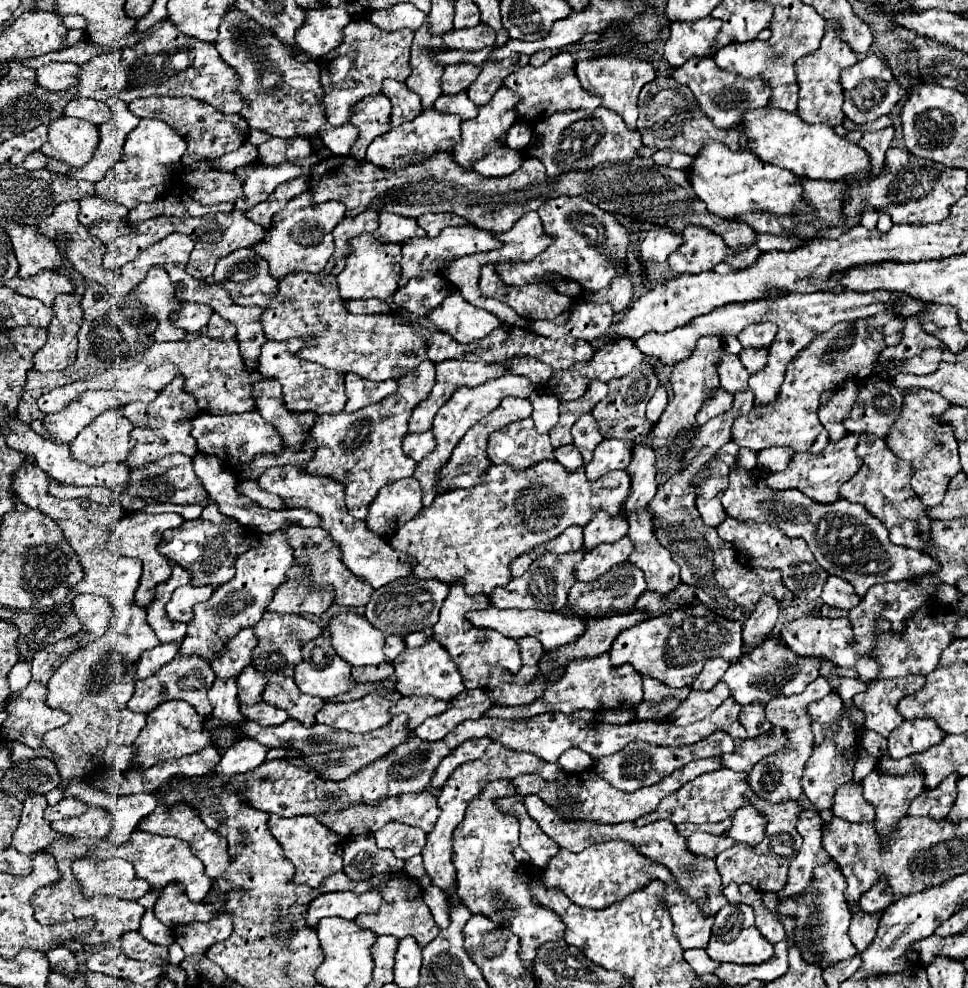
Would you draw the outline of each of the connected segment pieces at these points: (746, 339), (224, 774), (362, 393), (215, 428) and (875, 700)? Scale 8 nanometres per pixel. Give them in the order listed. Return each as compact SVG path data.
M759 322L759 324L747 326L737 338L739 338L739 342L741 342L745 348L747 348L747 346L767 348L767 346L771 346L775 334L777 334L777 324L773 324L773 322Z
M251 738L237 740L223 752L221 762L211 770L211 774L219 778L229 778L241 772L249 772L265 762L267 752L269 748L257 740L251 740Z
M353 372L345 376L345 386L347 386L347 396L349 396L345 412L355 412L355 410L365 408L369 404L381 402L383 398L391 396L397 390L395 380L371 382L371 380L365 380Z
M245 412L239 414L239 418L211 418L211 426L203 426L201 422L197 422L193 438L197 440L199 452L217 456L223 464L247 464L255 458L255 454L281 452L283 444L283 438L275 430L275 426L265 422L259 412Z
M923 676L869 682L867 692L857 694L853 698L853 704L865 714L867 730L873 730L881 736L889 736L891 730L895 730L903 722L903 716L897 712L899 700L909 694L915 694L919 688L923 688L923 684Z

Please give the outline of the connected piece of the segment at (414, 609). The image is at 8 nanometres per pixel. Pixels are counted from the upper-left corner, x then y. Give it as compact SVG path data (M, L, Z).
M409 576L405 580L397 580L383 588L377 588L371 596L371 602L365 606L365 618L383 632L399 632L399 636L407 636L417 630L431 630L437 624L439 608L449 594L449 584L441 580L421 580L417 576Z

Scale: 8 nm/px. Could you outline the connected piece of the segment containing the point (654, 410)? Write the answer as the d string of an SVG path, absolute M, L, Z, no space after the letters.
M659 386L657 388L657 392L653 394L653 398L647 402L647 418L655 424L657 420L659 420L659 416L663 414L663 410L665 410L665 406L667 406L667 390L665 390L665 386Z

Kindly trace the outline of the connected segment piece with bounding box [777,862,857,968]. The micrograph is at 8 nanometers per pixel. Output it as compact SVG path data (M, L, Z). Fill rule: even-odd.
M829 862L829 864L815 868L809 888L799 892L795 900L787 898L787 900L781 900L781 904L777 906L779 916L787 916L795 920L795 946L799 948L801 958L807 964L815 964L819 968L833 966L857 954L857 948L847 936L847 928L851 920L849 904L843 898L847 882L837 866L839 866L837 862L835 864Z

